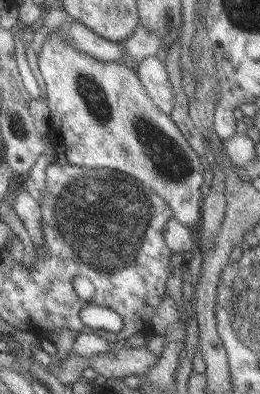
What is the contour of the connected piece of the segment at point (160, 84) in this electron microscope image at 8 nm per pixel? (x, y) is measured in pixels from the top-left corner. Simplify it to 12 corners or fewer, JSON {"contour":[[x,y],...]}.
{"contour":[[149,56],[135,71],[155,106],[170,115],[172,77],[163,60]]}

